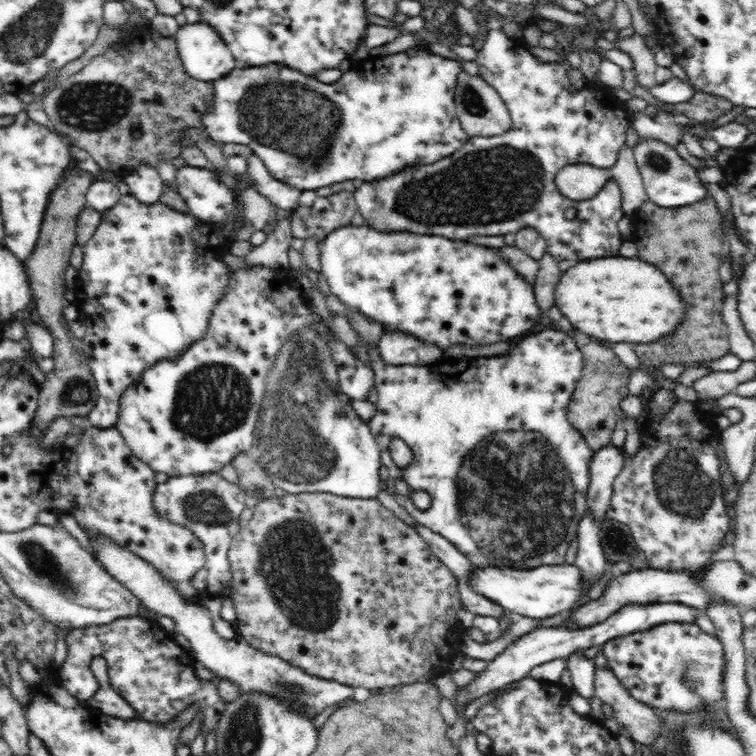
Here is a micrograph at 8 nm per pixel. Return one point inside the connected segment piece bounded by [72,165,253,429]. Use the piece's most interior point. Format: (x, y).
(150, 277)

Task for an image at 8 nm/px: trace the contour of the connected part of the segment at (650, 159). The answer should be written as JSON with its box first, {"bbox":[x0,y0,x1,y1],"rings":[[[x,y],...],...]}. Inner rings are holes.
{"bbox":[632,138,708,208],"rings":[[[642,138],[632,150],[648,199],[653,204],[662,208],[689,206],[708,197],[705,185],[698,178],[697,170],[678,155],[674,145],[652,138]]]}

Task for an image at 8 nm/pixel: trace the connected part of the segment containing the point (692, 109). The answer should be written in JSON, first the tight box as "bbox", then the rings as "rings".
{"bbox":[673,90,733,123],"rings":[[[694,90],[689,101],[673,104],[673,113],[685,114],[692,122],[704,123],[716,120],[723,114],[732,115],[733,104],[712,93]]]}

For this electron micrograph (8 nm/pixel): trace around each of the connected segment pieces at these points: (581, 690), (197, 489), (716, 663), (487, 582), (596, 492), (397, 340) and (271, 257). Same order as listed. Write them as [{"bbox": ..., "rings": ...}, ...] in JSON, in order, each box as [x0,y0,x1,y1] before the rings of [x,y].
[{"bbox":[567,650,596,698],"rings":[[[582,650],[570,654],[567,658],[567,669],[572,678],[570,690],[576,692],[582,698],[594,697],[594,671],[596,666],[593,659],[585,657]]]},{"bbox":[153,473,245,598],"rings":[[[219,473],[170,476],[164,483],[156,483],[153,505],[156,512],[180,526],[188,527],[203,544],[205,565],[192,576],[196,598],[206,595],[226,596],[232,580],[228,549],[239,529],[239,516],[245,508],[241,484],[230,483]]]},{"bbox":[602,622,725,713],"rings":[[[664,622],[652,628],[616,637],[602,647],[607,665],[632,697],[658,711],[690,713],[701,707],[714,708],[723,704],[725,689],[724,645],[715,634],[707,634],[692,622]]]},{"bbox":[466,564,584,619],"rings":[[[575,564],[542,565],[531,569],[484,566],[466,579],[476,593],[496,601],[504,610],[515,612],[516,616],[542,619],[571,610],[584,596],[584,579]]]},{"bbox":[587,445,624,524],"rings":[[[614,445],[603,446],[593,454],[589,464],[590,482],[587,488],[587,511],[601,524],[606,519],[613,483],[624,466],[622,449]]]},{"bbox":[377,332,444,365],"rings":[[[400,332],[384,333],[377,345],[379,357],[388,364],[427,365],[444,359],[444,350]]]},{"bbox":[243,219,292,269],"rings":[[[284,219],[261,246],[254,247],[243,259],[251,265],[266,266],[270,269],[289,268],[287,251],[292,237],[291,220]]]}]

